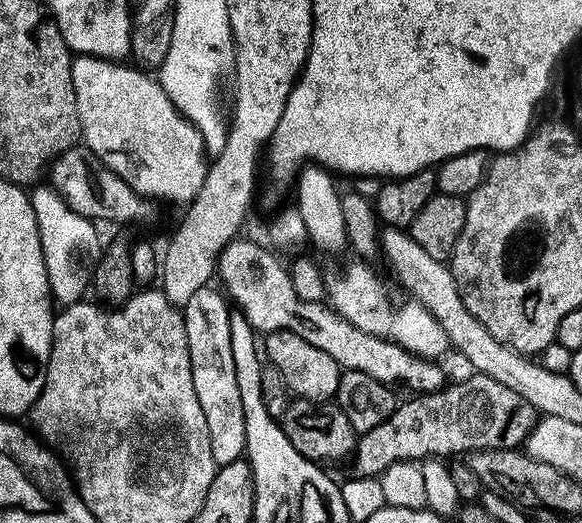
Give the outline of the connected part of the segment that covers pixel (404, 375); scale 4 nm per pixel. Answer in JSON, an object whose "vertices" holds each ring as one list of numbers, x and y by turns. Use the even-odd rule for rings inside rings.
{"vertices":[[233,238,221,250,216,264,217,276,225,284,223,288,230,301,238,305,236,307,258,333,294,332,321,352,326,352,344,371,367,372,367,376,375,376,375,380,386,384,402,382,417,394,430,394,446,385,446,371,436,361,418,358,384,337,360,331,324,301,300,299,296,296,288,267,283,266,272,249,269,251,251,240,239,239]]}

